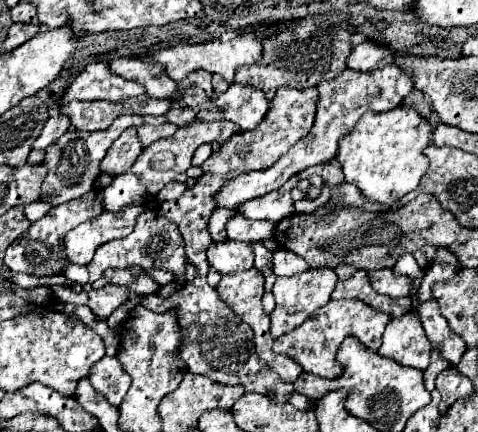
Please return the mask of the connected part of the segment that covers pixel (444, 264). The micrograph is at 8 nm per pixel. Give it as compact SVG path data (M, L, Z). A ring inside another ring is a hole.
M444 246L436 248L434 264L426 270L426 274L424 274L424 278L422 278L422 284L420 284L416 302L420 304L420 302L434 300L432 286L434 286L436 282L444 282L444 280L452 278L452 274L458 274L458 270L460 270L460 262L458 262L458 258L454 258L452 250L444 250Z

